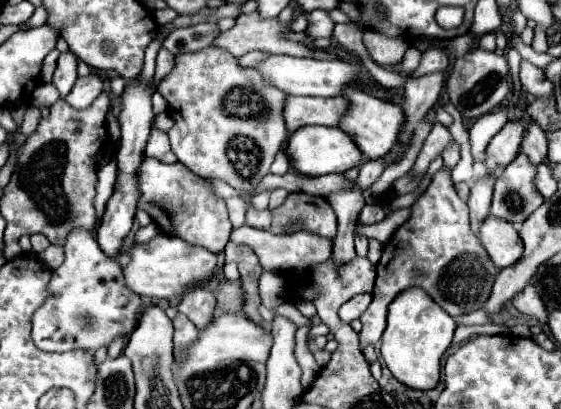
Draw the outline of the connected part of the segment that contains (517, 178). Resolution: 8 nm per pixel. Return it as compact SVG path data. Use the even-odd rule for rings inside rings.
M521 152L497 176L491 216L519 226L541 204L543 196L539 196L535 188L535 166L527 160L527 154Z

